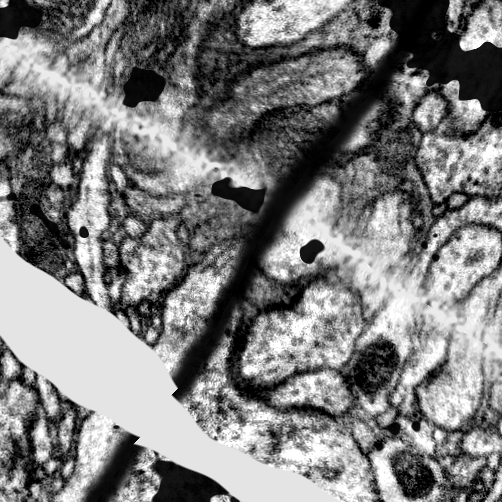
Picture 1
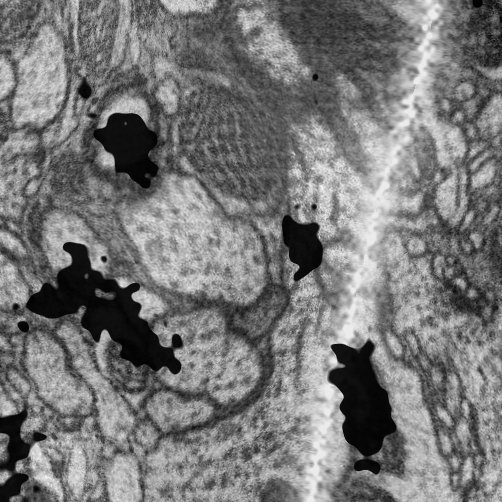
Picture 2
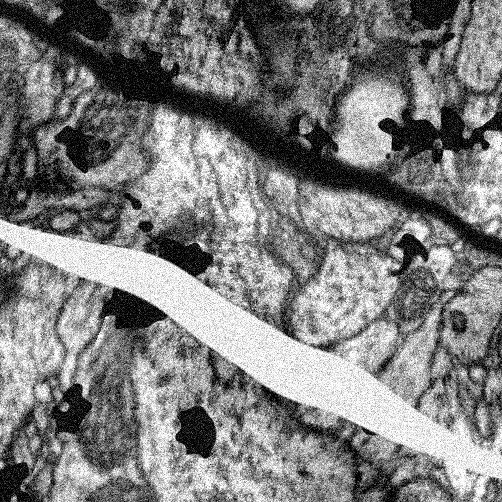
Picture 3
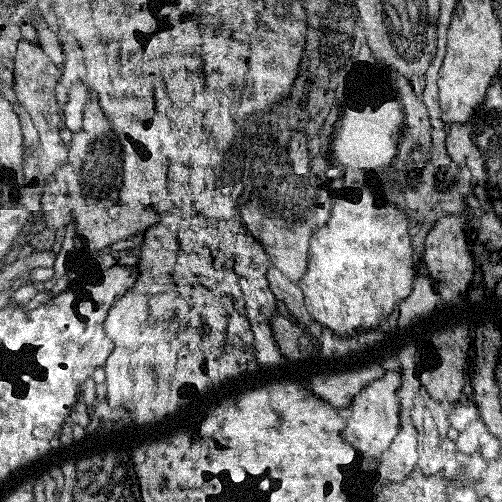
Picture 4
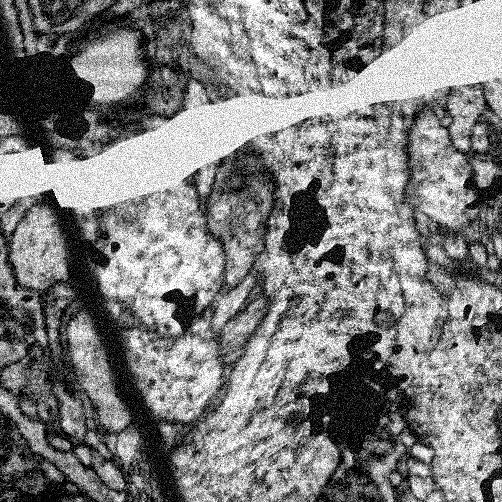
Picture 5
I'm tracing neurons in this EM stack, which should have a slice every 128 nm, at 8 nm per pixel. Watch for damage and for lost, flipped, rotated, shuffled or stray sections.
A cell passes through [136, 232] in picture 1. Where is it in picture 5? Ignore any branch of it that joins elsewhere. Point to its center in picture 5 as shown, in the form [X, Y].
[456, 246]

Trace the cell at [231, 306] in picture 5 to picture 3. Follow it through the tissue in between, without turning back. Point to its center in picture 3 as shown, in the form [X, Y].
[282, 190]

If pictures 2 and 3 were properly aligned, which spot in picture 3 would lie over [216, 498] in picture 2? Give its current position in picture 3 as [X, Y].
[268, 500]

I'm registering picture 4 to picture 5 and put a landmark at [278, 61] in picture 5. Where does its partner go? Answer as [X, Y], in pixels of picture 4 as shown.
[210, 90]

